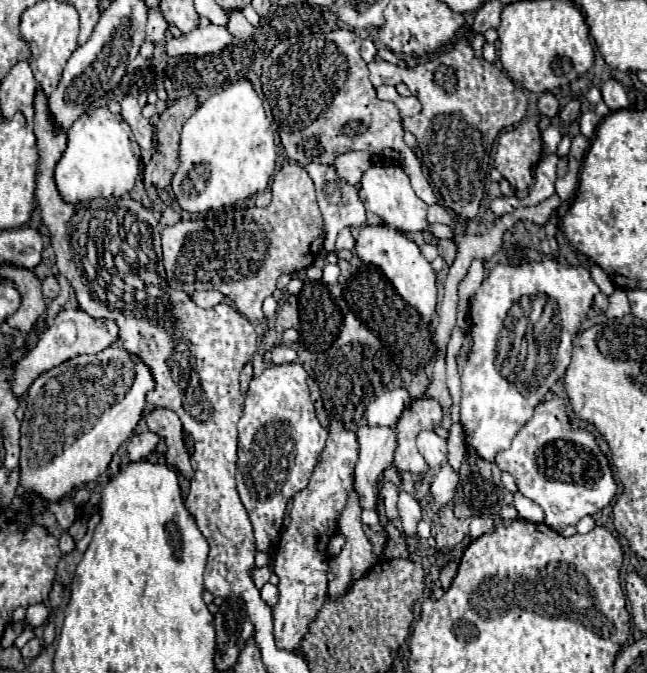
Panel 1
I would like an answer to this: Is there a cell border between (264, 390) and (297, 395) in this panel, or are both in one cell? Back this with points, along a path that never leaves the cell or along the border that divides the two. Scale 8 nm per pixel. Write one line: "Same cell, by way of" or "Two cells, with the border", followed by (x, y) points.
Same cell, by way of (287, 391)

